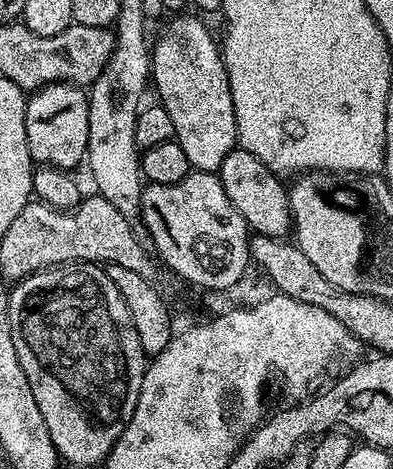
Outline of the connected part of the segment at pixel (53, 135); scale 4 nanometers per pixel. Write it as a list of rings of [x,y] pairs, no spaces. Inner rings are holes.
[[[59,83],[31,92],[26,103],[26,138],[31,158],[39,166],[77,170],[88,147],[89,100],[85,88]]]

